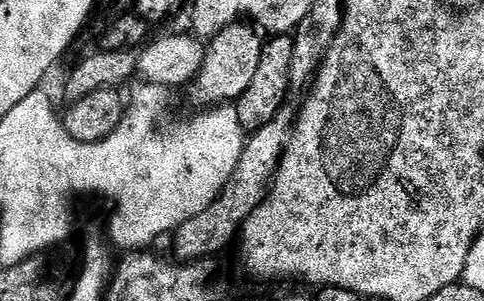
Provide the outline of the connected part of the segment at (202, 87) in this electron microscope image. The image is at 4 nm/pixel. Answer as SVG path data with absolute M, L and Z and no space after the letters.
M246 21L235 22L229 28L222 30L215 38L210 39L205 46L199 74L189 86L191 102L195 105L195 108L214 108L238 100L241 92L245 92L245 88L249 88L249 83L253 81L253 76L257 72L257 63L261 61L263 43L264 39L261 37L260 31Z

